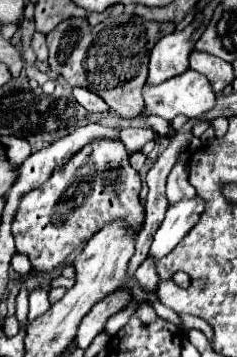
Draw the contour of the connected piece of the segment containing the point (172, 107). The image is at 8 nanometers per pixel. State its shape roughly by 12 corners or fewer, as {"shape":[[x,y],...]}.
{"shape":[[192,69],[144,87],[146,113],[196,119],[218,97]]}

